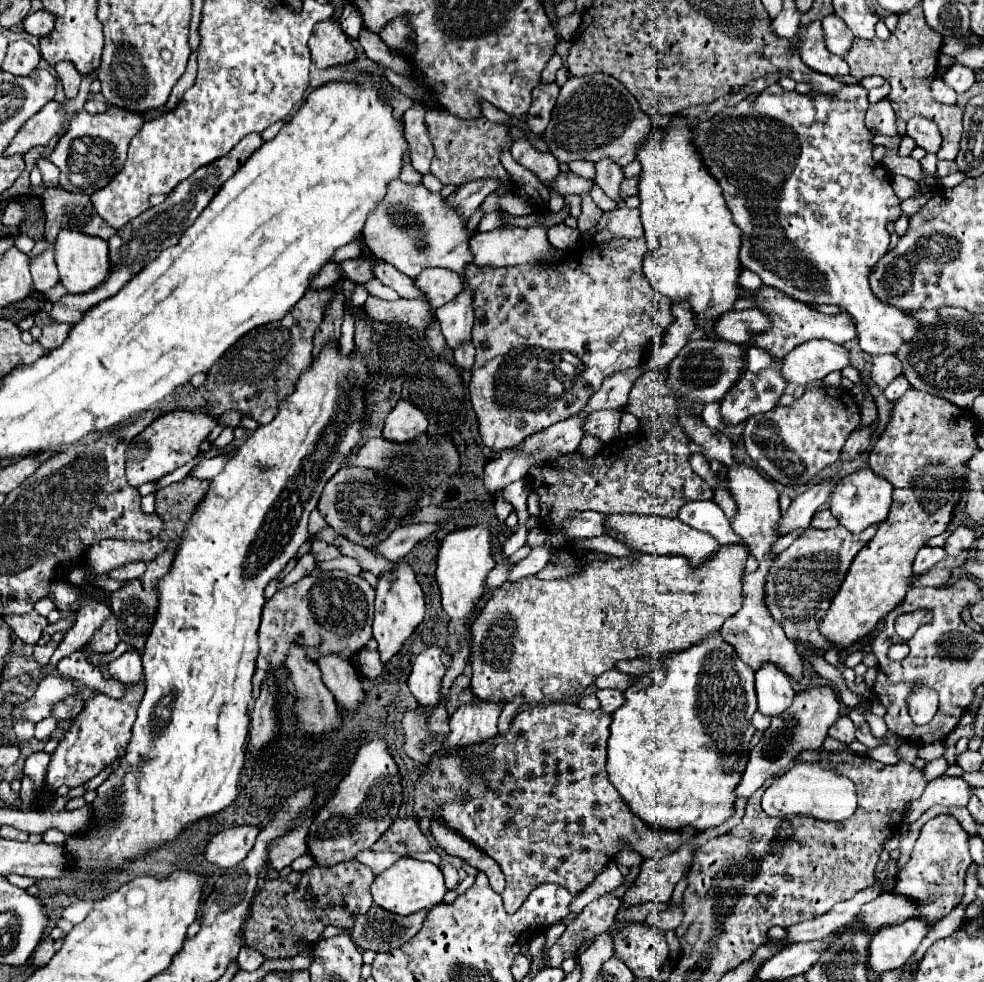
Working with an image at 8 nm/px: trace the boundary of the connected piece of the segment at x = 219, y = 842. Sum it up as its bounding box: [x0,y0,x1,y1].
[206,827,258,869]

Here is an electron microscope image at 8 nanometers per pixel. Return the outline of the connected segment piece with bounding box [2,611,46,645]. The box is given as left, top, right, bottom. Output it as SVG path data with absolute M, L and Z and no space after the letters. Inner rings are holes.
M30 611L26 615L2 615L2 619L8 623L8 627L12 625L20 641L30 645L34 645L40 639L42 627L46 627L46 617L38 615L36 611Z

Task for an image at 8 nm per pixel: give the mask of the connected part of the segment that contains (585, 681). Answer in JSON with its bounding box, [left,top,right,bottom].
[470,545,748,705]

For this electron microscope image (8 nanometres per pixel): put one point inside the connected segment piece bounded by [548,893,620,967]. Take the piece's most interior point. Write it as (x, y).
(599, 915)

